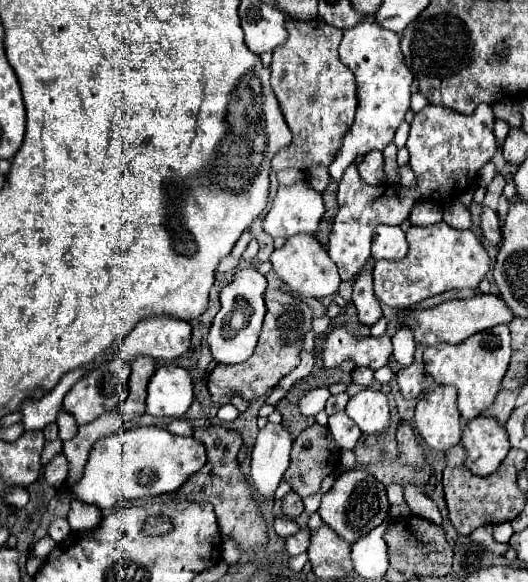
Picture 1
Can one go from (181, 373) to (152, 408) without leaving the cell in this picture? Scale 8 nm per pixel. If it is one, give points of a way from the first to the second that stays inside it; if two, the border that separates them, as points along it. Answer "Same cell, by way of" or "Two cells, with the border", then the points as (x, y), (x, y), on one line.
Same cell, by way of (177, 394), (153, 407)

